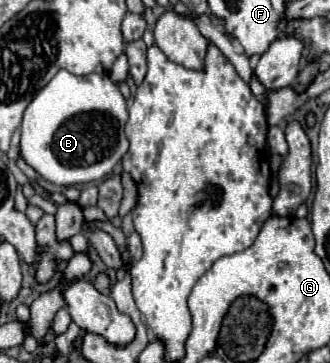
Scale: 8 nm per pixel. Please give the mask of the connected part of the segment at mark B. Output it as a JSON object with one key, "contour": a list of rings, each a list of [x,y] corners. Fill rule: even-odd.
{"contour":[[[65,69],[57,71],[57,75],[33,97],[29,103],[23,123],[21,123],[21,155],[23,159],[49,183],[69,187],[91,181],[101,181],[107,177],[121,157],[127,153],[129,141],[123,133],[127,123],[127,103],[117,89],[117,85],[105,73],[91,73],[85,77],[77,77]]]}

